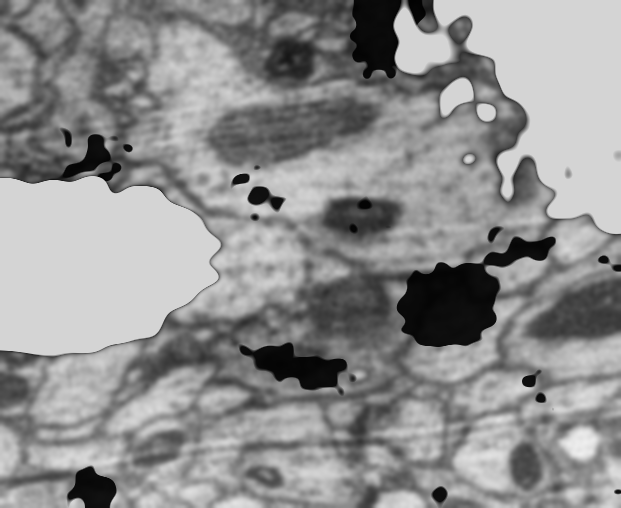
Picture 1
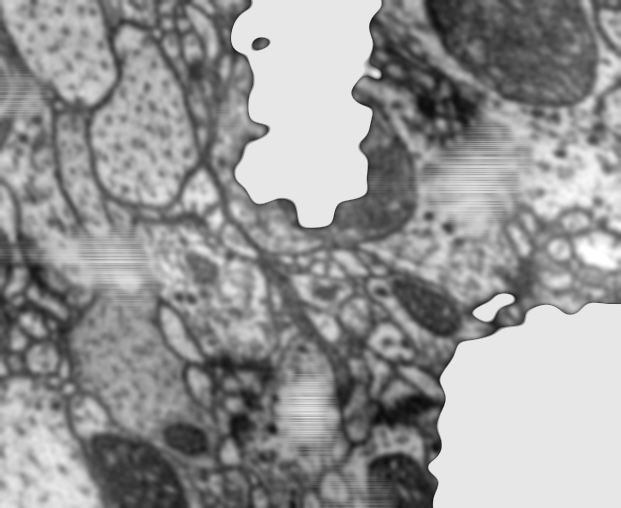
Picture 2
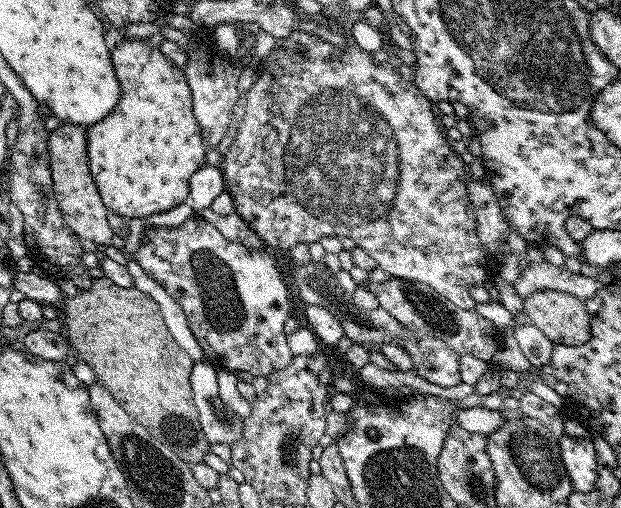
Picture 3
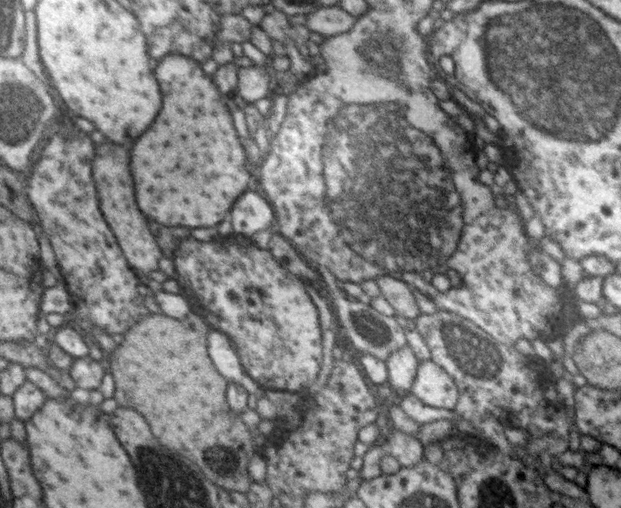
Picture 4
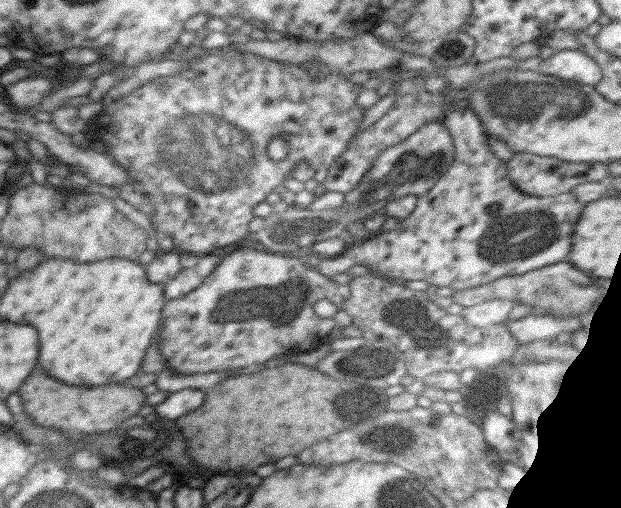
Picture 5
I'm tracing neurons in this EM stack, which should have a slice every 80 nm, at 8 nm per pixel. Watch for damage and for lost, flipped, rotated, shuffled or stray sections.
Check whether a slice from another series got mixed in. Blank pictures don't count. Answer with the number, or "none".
1

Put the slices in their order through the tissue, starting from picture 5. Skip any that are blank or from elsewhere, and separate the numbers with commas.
5, 3, 2, 4

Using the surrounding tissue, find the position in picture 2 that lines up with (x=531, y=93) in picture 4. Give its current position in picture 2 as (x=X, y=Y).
(x=490, y=53)

